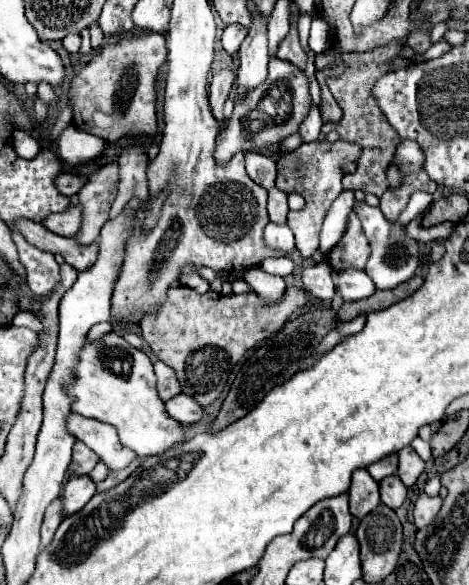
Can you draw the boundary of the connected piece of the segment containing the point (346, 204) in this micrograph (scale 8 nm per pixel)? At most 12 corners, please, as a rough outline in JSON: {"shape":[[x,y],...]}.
{"shape":[[342,191],[328,209],[320,232],[322,253],[342,239],[354,193]]}

